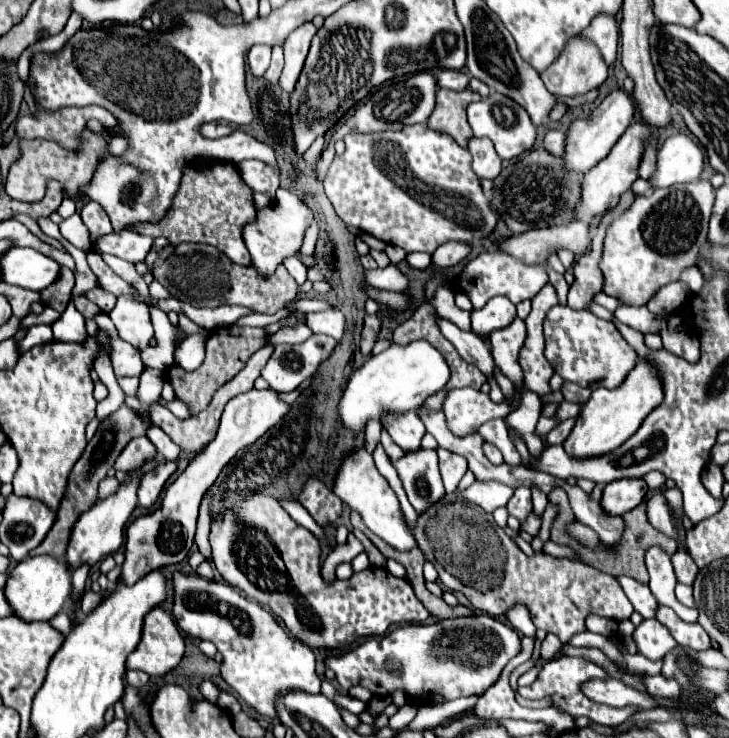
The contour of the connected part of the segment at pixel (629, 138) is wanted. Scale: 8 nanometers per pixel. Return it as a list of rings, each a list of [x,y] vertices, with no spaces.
[[[632,124],[616,142],[616,146],[610,150],[610,154],[600,160],[588,174],[582,178],[582,194],[580,202],[576,206],[576,220],[590,220],[598,214],[606,214],[616,208],[620,196],[632,186],[632,182],[638,178],[638,164],[642,156],[644,142],[650,138],[650,128],[646,124]]]

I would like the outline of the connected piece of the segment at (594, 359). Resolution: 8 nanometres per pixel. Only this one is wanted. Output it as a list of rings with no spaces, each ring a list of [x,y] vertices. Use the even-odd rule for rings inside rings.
[[[560,304],[554,306],[544,320],[544,336],[544,356],[552,364],[554,372],[582,388],[618,388],[638,362],[634,348],[622,338],[616,326],[588,310],[572,310]]]

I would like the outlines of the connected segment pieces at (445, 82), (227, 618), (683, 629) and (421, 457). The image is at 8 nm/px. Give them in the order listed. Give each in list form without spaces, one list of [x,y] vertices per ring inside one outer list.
[[[440,70],[436,78],[440,88],[450,88],[450,90],[464,90],[470,84],[470,76],[462,70]]]
[[[176,570],[172,574],[172,586],[174,586],[174,622],[180,630],[186,634],[208,640],[216,644],[218,652],[224,656],[224,672],[222,678],[244,698],[258,714],[268,716],[272,722],[280,722],[276,704],[280,698],[284,698],[288,692],[300,690],[306,694],[320,694],[320,678],[314,672],[314,652],[300,640],[286,634],[286,630],[274,620],[274,616],[264,610],[258,602],[248,600],[240,590],[232,588],[228,582],[222,580],[210,580],[196,572],[184,574]]]
[[[660,606],[660,610],[656,612],[656,618],[658,618],[664,626],[668,626],[670,634],[674,636],[674,640],[676,640],[678,644],[688,646],[688,648],[692,648],[692,650],[708,650],[708,648],[710,648],[712,640],[710,640],[708,632],[706,632],[698,622],[694,622],[694,624],[684,622],[684,620],[678,618],[678,616],[674,614],[674,610],[668,608],[668,606]]]
[[[436,450],[408,452],[404,458],[392,464],[396,466],[408,500],[418,514],[444,498],[444,484],[438,470]]]

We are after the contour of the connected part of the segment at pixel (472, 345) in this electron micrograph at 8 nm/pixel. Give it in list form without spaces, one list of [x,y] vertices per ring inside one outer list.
[[[440,320],[440,330],[442,334],[454,344],[454,348],[458,350],[458,354],[468,362],[478,366],[488,378],[494,378],[494,358],[490,352],[490,346],[486,342],[482,342],[476,334],[472,332],[464,332],[458,326],[454,326],[448,320]]]

